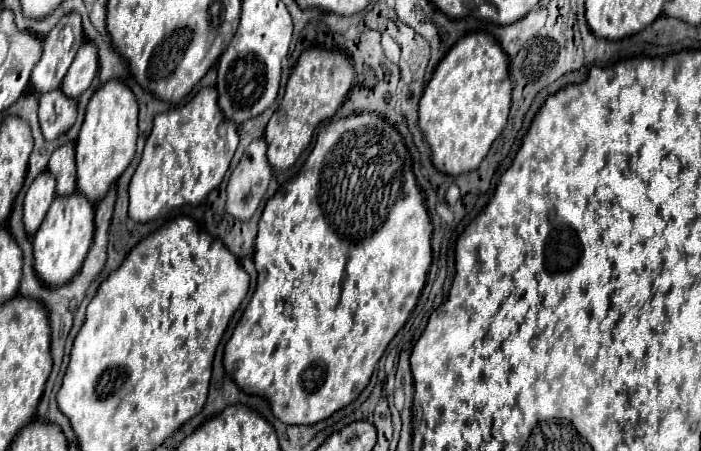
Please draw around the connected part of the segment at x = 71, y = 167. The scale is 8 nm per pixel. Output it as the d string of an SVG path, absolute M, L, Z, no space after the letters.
M61 145L49 159L47 171L57 179L57 195L69 195L77 191L77 169L75 169L75 145Z

